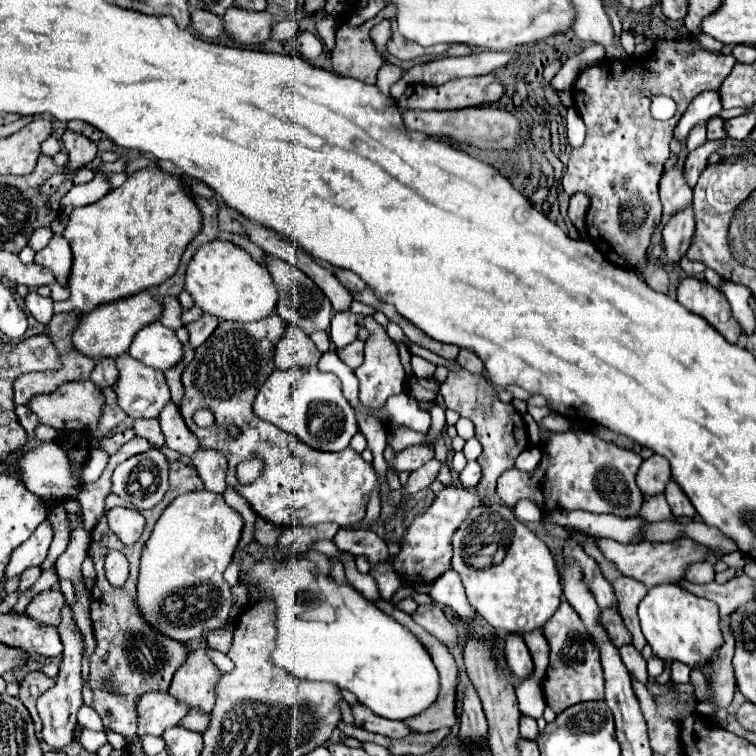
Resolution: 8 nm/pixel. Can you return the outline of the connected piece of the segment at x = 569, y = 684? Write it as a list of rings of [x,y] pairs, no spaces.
[[[562,598],[560,608],[550,618],[550,622],[542,628],[544,638],[550,646],[550,664],[546,676],[542,680],[542,692],[546,704],[560,714],[568,706],[586,700],[604,700],[604,676],[600,666],[600,650],[592,640],[592,634],[582,624],[580,616],[570,608],[570,604]]]

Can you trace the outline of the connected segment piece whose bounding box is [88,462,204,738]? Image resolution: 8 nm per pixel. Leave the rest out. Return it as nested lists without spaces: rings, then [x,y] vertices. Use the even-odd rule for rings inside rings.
[[[172,462],[170,464],[170,488],[166,492],[166,496],[162,498],[160,504],[156,504],[150,510],[142,510],[142,516],[146,518],[146,526],[144,532],[140,536],[140,540],[132,546],[124,546],[120,542],[120,538],[108,528],[108,520],[106,516],[96,524],[96,528],[92,530],[92,542],[88,548],[90,558],[94,560],[96,566],[96,584],[92,588],[92,604],[90,604],[90,618],[92,618],[92,626],[94,626],[94,634],[96,634],[96,650],[92,654],[90,660],[90,684],[92,684],[92,692],[94,692],[94,710],[98,712],[98,716],[102,718],[104,726],[122,734],[124,738],[134,738],[136,736],[136,726],[138,726],[138,714],[136,714],[136,698],[146,694],[146,692],[168,692],[168,686],[172,682],[174,670],[178,666],[184,664],[186,660],[186,646],[170,640],[166,636],[162,636],[158,630],[154,630],[150,624],[144,622],[144,618],[138,614],[138,610],[134,608],[134,598],[136,598],[136,580],[138,580],[138,564],[140,564],[140,550],[144,546],[144,540],[148,540],[156,520],[160,518],[160,512],[176,498],[176,496],[185,492],[194,492],[194,490],[202,490],[204,484],[198,476],[198,472],[182,462]],[[108,550],[120,550],[124,552],[124,556],[130,562],[130,576],[126,580],[124,586],[114,588],[106,576],[104,576],[104,558],[108,554]],[[102,676],[110,676],[114,680],[116,690],[120,692],[120,696],[112,696],[106,690],[100,688],[100,678]]]

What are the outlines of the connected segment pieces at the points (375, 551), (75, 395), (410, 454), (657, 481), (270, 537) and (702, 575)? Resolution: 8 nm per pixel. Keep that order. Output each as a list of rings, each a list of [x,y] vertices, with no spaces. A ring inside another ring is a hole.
[[[338,530],[338,534],[334,536],[334,544],[344,550],[344,552],[350,552],[354,556],[368,556],[368,560],[372,564],[378,564],[378,562],[384,562],[388,560],[388,546],[386,542],[372,530]]]
[[[92,380],[62,384],[54,394],[36,396],[30,402],[30,408],[36,412],[36,416],[40,418],[42,424],[48,424],[56,430],[70,430],[72,424],[76,424],[76,430],[86,432],[86,434],[92,434],[98,428],[98,420],[102,416],[102,406],[104,406],[104,394]]]
[[[410,446],[410,448],[396,454],[396,458],[390,462],[390,470],[394,470],[396,474],[414,472],[432,458],[434,458],[432,448],[428,448],[428,446]]]
[[[654,454],[648,460],[644,460],[636,472],[636,484],[638,484],[640,492],[644,494],[644,498],[662,494],[666,490],[666,484],[670,482],[670,478],[672,478],[670,464],[660,454]]]
[[[262,518],[256,520],[256,542],[262,546],[274,546],[282,534],[280,526],[274,526]]]
[[[698,562],[692,564],[684,576],[686,580],[694,582],[694,584],[708,584],[714,580],[714,566],[710,562]]]

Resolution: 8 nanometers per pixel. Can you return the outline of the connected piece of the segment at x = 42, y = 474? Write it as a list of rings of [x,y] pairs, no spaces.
[[[56,442],[40,444],[40,446],[34,446],[32,450],[24,452],[24,458],[20,460],[20,470],[22,470],[22,480],[24,480],[26,488],[32,494],[40,496],[42,500],[77,500],[84,484],[82,470],[74,472],[72,462],[68,458],[68,452],[60,444],[56,444]]]

